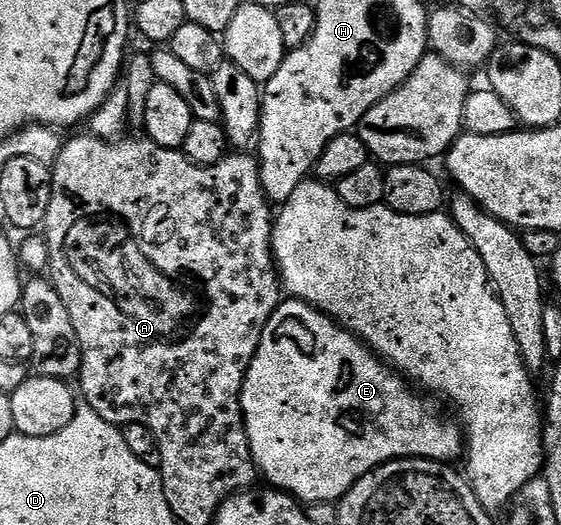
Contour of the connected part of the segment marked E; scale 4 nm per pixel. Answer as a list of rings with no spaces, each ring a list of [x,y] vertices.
[[[298,300],[280,301],[278,308],[273,312],[269,324],[265,324],[265,332],[261,336],[261,344],[251,361],[251,367],[243,381],[243,394],[239,397],[243,405],[243,423],[249,436],[249,444],[253,452],[258,473],[268,478],[270,485],[276,490],[284,491],[300,503],[333,502],[338,503],[344,494],[350,492],[353,484],[361,480],[370,470],[376,470],[386,462],[394,462],[396,458],[428,458],[431,462],[444,464],[454,463],[454,458],[464,453],[465,436],[460,425],[456,422],[446,422],[439,415],[439,410],[430,402],[430,397],[422,393],[414,394],[410,390],[408,379],[396,372],[388,363],[384,362],[363,339],[351,333],[346,326],[340,326],[335,319],[320,312],[315,306]]]

